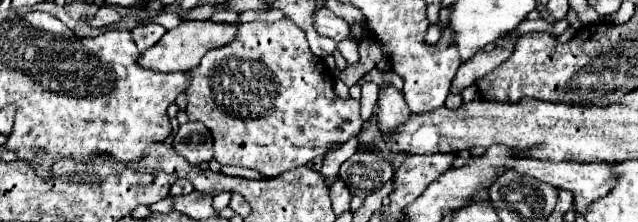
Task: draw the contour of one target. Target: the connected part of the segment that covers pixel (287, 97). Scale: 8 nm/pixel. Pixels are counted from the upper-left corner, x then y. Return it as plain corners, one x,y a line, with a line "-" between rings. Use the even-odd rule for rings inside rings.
254,20
238,26
238,38
218,50
206,52
198,68
188,70
188,118
204,122
214,138
214,158
220,164
244,166
264,178
276,178
312,158
324,156
334,144
344,144
362,130
358,100
342,100
334,92
334,76
324,60
308,48
304,32
292,20
262,22

